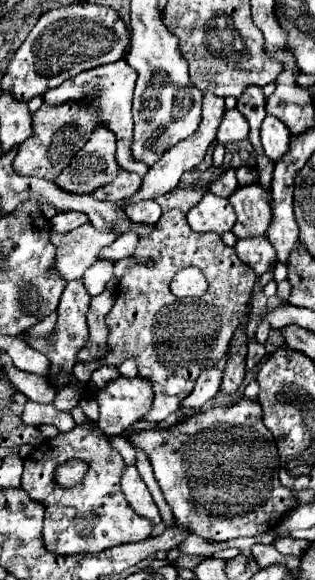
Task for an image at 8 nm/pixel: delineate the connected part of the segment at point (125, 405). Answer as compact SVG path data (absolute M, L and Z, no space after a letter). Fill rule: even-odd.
M124 378L110 382L106 388L98 392L90 392L100 406L98 428L114 436L126 424L134 424L142 420L152 406L152 386L144 378Z

